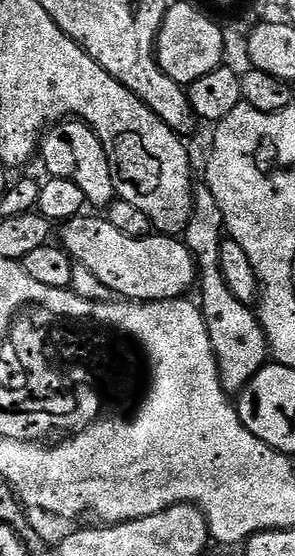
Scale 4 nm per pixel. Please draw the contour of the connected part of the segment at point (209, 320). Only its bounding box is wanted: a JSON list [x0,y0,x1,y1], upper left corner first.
[182,184,269,392]

